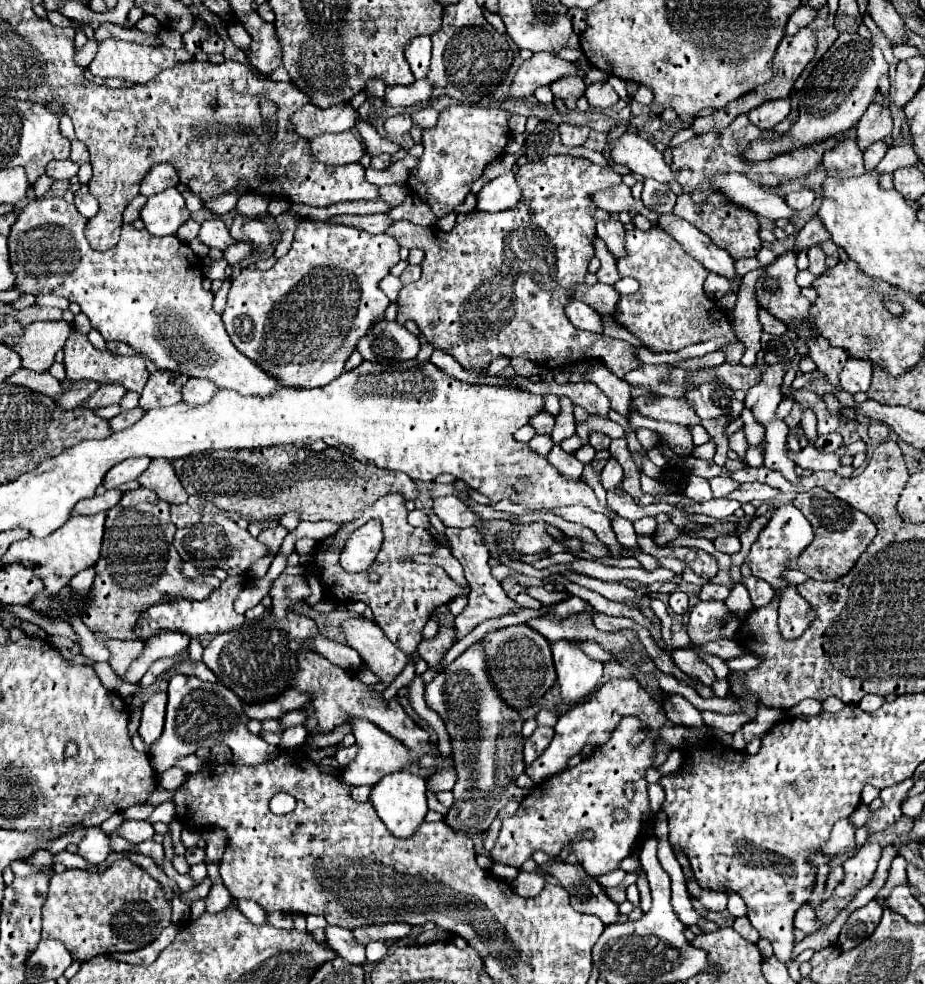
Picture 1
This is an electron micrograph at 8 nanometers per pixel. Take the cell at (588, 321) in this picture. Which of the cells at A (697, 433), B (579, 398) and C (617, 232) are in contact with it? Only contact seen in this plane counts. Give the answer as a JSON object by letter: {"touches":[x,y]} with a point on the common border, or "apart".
{"A":"apart","B":"apart","C":"apart"}

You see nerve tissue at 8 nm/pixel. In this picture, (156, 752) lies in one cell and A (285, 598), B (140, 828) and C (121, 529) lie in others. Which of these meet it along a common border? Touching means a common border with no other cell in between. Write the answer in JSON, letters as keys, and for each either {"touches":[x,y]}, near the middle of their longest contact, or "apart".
{"A":{"touches":[232,691]},"B":"apart","C":"apart"}

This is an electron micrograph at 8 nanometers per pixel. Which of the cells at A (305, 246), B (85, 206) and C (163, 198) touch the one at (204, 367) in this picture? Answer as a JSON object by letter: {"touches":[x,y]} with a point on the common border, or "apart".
{"A":{"touches":[246,355]},"B":{"touches":[79,211]},"C":{"touches":[157,235]}}

